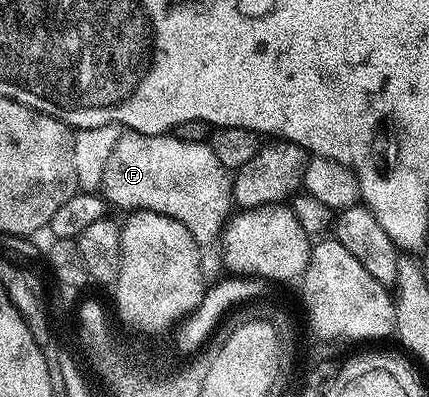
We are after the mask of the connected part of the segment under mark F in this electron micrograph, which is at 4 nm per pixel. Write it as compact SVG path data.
M121 130L104 175L102 195L111 206L113 203L121 207L124 213L153 211L178 221L201 245L221 238L234 211L228 168L214 157L208 143L182 141L175 133L143 135Z

